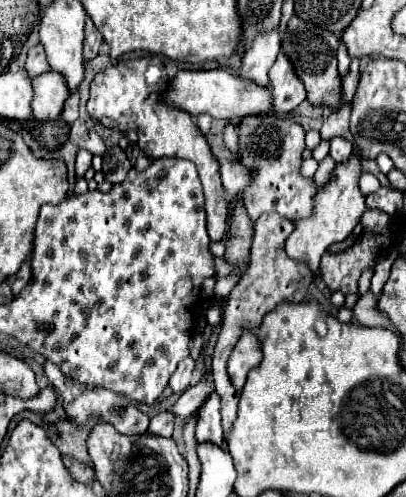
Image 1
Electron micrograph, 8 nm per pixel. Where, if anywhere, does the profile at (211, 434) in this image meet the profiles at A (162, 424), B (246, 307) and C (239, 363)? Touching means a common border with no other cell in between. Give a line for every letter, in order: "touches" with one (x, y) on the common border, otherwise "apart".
A: apart
B: touches (220, 416)
C: apart

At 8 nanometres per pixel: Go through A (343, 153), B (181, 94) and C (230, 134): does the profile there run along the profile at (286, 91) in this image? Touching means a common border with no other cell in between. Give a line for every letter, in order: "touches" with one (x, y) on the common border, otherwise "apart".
A: apart
B: touches (271, 97)
C: apart

